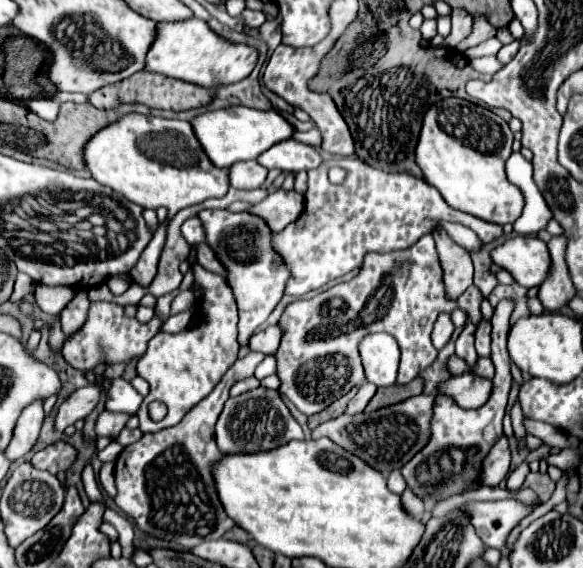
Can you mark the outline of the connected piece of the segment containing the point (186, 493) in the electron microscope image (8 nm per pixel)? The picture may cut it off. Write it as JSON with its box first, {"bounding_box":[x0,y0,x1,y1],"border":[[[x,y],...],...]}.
{"bounding_box":[114,353,260,549],"border":[[[260,353],[238,359],[214,391],[192,407],[176,427],[146,433],[140,441],[124,447],[114,467],[114,501],[142,531],[190,549],[204,541],[220,539],[236,525],[224,511],[212,475],[212,467],[222,459],[222,453],[214,443],[214,425],[228,399],[230,387],[240,379],[252,377],[258,365]]]}

